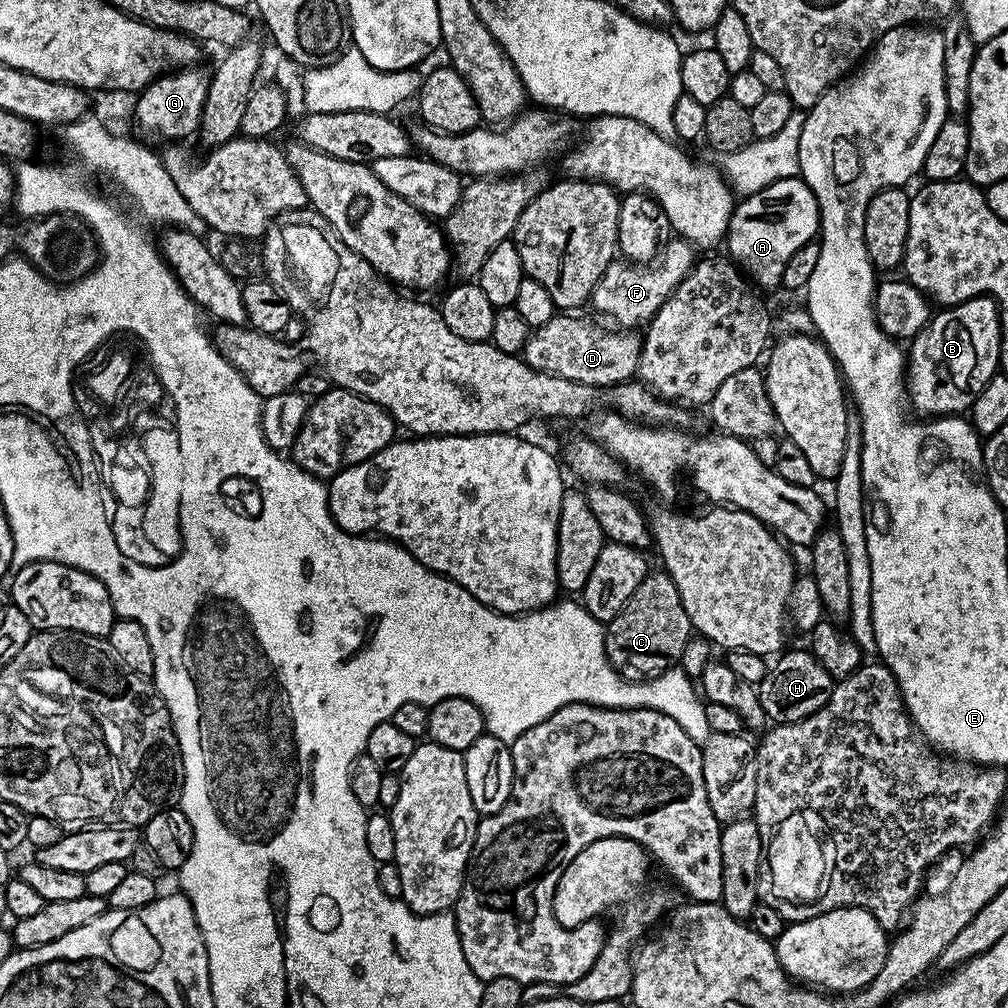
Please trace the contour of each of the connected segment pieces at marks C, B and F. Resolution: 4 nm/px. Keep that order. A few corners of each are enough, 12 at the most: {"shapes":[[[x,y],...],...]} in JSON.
{"shapes":[[[652,570],[607,621],[617,672],[679,665],[694,629],[667,572]],[[990,296],[912,337],[906,396],[924,418],[967,413],[1000,368]],[[693,245],[606,266],[591,307],[647,325],[688,276]]]}

